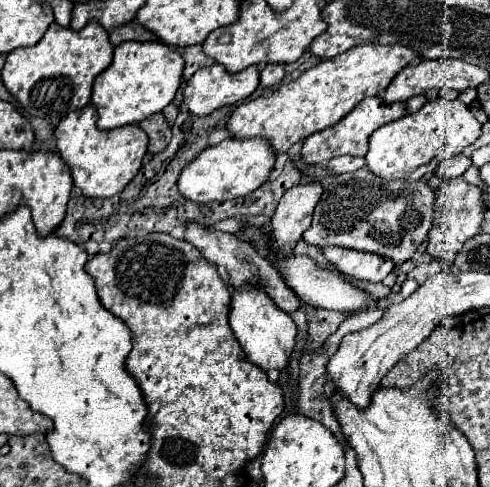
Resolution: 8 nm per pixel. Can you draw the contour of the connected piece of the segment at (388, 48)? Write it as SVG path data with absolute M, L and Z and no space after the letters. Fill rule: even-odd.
M359 45L337 55L335 59L321 61L307 69L289 85L281 85L267 97L257 97L239 105L227 129L233 137L263 137L273 143L275 153L285 153L291 145L307 139L309 135L333 127L365 97L381 95L399 69L417 59L417 53L405 45Z

